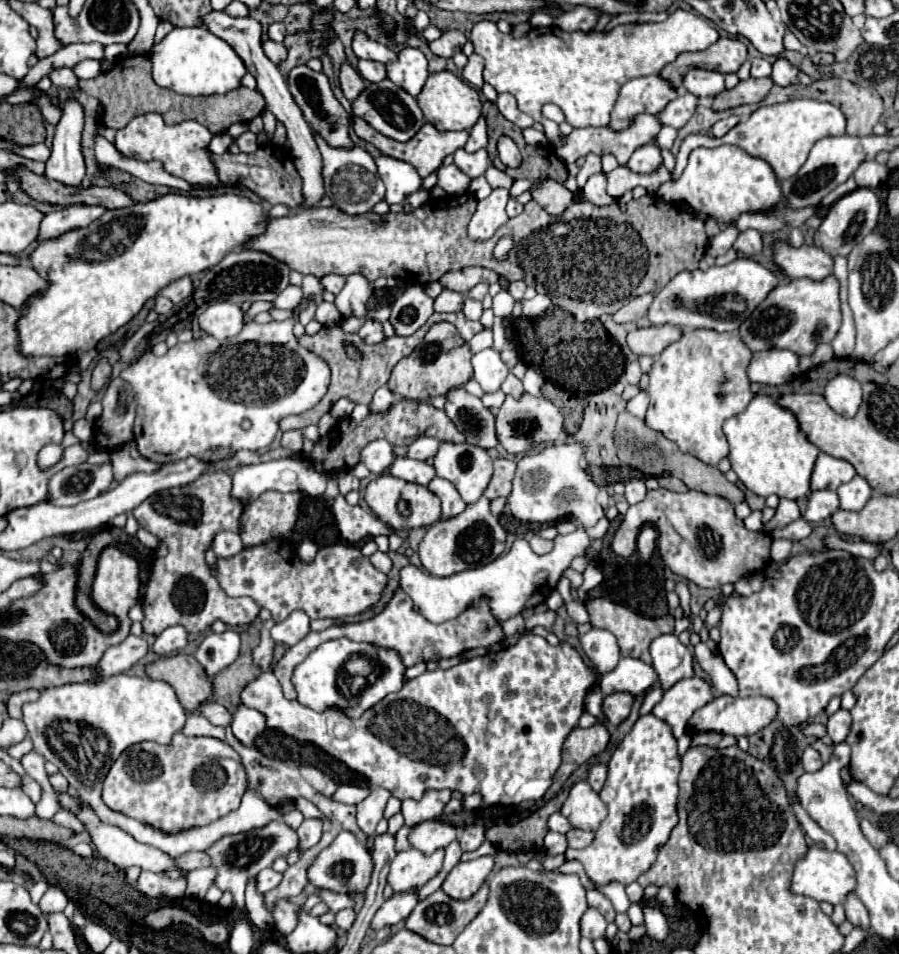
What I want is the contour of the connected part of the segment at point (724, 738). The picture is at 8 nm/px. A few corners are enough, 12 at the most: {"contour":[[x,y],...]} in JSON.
{"contour":[[695,733],[691,747],[731,747],[737,739],[721,733]]}

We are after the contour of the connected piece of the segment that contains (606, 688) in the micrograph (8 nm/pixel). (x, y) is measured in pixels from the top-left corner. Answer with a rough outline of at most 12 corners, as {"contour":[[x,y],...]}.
{"contour":[[621,657],[601,677],[603,695],[617,691],[639,695],[657,683],[651,665]]}

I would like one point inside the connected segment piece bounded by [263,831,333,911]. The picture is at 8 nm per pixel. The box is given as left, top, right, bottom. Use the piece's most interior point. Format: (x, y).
(294, 879)

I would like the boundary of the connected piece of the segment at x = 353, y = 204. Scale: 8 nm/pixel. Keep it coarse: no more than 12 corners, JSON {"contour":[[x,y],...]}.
{"contour":[[315,133],[325,191],[349,215],[385,197],[373,157]]}

